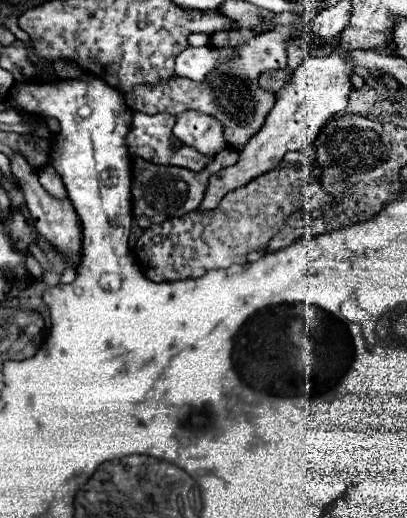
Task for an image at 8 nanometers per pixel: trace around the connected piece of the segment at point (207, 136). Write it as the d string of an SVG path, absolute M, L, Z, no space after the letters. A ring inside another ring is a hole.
M198 111L180 113L176 117L174 135L178 135L180 141L196 147L204 155L214 155L222 151L222 147L228 147L222 135L222 125L214 117Z

